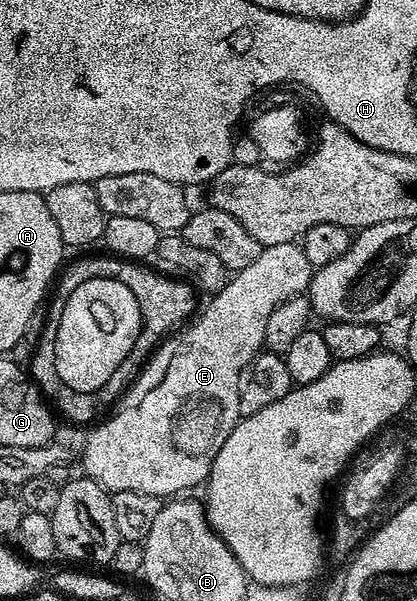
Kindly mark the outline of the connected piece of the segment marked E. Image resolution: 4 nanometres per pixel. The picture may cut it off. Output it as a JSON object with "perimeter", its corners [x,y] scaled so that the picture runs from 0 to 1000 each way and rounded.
{"perimeter":[[[715,403],[631,411],[607,441],[588,441],[588,448],[561,453],[540,481],[494,499],[489,517],[484,512],[446,542],[384,569],[324,636],[285,666],[283,682],[259,689],[225,712],[230,717],[199,744],[206,795],[233,800],[261,820],[317,817],[384,827],[420,827],[456,819],[448,815],[475,804],[477,809],[494,805],[511,767],[520,754],[530,754],[530,740],[540,740],[540,727],[559,720],[578,696],[578,619],[600,611],[604,597],[633,582],[635,534],[645,534],[645,521],[705,491],[729,489],[743,479],[748,456],[751,441]]]}

